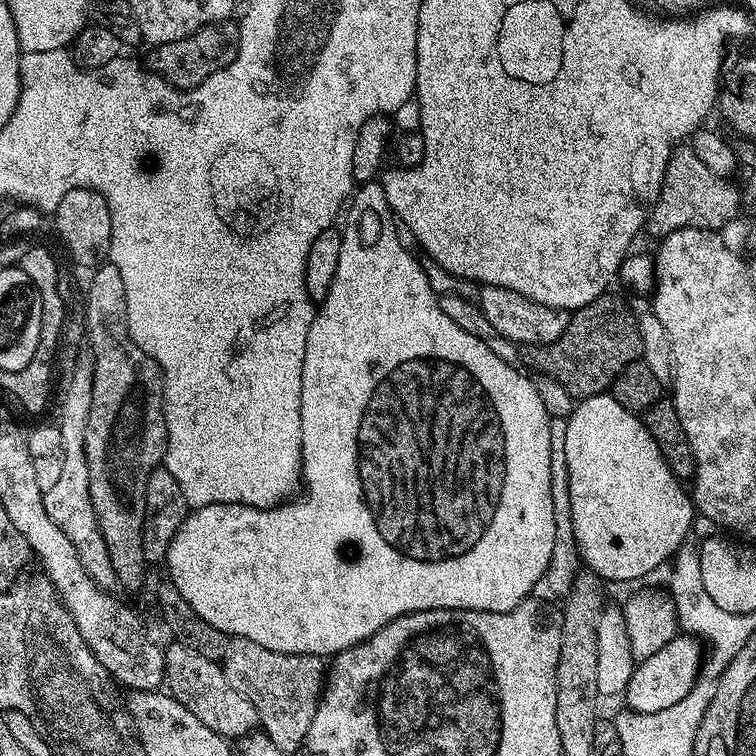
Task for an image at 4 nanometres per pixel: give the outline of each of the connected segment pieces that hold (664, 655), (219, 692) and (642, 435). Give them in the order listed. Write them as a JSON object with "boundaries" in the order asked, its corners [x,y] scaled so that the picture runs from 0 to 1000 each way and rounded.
{"boundaries":[[[[896,839],[890,847],[881,849],[870,865],[860,865],[860,870],[845,874],[840,880],[831,910],[823,917],[829,935],[837,942],[865,944],[870,939],[886,939],[921,906],[929,888],[927,848],[915,839]]],[[[237,849],[221,853],[217,857],[217,892],[225,919],[235,929],[241,929],[241,934],[246,934],[246,939],[251,939],[251,944],[257,944],[262,955],[278,960],[278,966],[283,966],[290,974],[298,976],[329,974],[332,968],[345,962],[336,929],[320,923],[320,918],[315,918],[315,913],[310,913],[310,907],[299,902],[295,882],[278,870],[267,870],[262,860],[251,860],[251,854]]],[[[808,521],[778,524],[758,538],[749,553],[749,616],[753,619],[754,675],[758,677],[758,704],[766,739],[775,747],[776,755],[787,757],[796,769],[806,767],[847,767],[861,759],[866,751],[885,745],[894,729],[911,713],[910,702],[915,698],[918,684],[918,663],[907,649],[906,642],[894,634],[894,628],[881,616],[881,606],[876,606],[876,595],[870,595],[870,585],[860,579],[860,569],[843,546],[828,542]]]]}

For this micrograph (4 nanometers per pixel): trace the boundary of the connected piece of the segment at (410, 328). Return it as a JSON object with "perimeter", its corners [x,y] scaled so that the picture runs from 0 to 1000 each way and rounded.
{"perimeter":[[[478,242],[463,261],[458,286],[459,280],[460,298],[454,298],[452,302],[452,331],[447,336],[447,358],[442,362],[442,373],[437,378],[431,394],[422,398],[418,407],[418,419],[410,426],[410,442],[405,442],[405,474],[399,479],[399,537],[397,538],[399,606],[397,612],[399,615],[399,640],[403,647],[407,644],[407,652],[398,661],[386,659],[358,672],[332,672],[324,667],[279,667],[250,676],[249,684],[241,690],[241,696],[235,701],[235,706],[230,706],[230,717],[225,717],[220,742],[224,757],[221,757],[221,761],[228,772],[235,775],[241,791],[246,791],[250,802],[269,820],[278,823],[278,828],[294,833],[303,844],[319,841],[320,844],[331,844],[331,849],[341,849],[341,854],[352,854],[352,860],[368,860],[378,865],[405,865],[406,868],[422,868],[425,870],[443,869],[444,864],[470,852],[478,852],[484,844],[489,844],[496,836],[505,833],[505,828],[521,823],[521,817],[536,815],[544,810],[562,810],[581,804],[610,804],[628,810],[673,810],[680,807],[680,802],[685,802],[692,794],[700,792],[708,784],[704,782],[708,780],[709,771],[714,772],[721,766],[721,757],[724,750],[728,749],[734,720],[733,668],[728,651],[728,552],[722,537],[717,537],[717,526],[712,526],[708,507],[681,480],[659,474],[659,468],[653,468],[653,463],[648,463],[648,458],[643,458],[640,450],[622,442],[622,437],[611,437],[611,431],[602,429],[586,413],[582,403],[582,392],[579,386],[571,382],[571,376],[566,372],[565,357],[545,340],[544,331],[529,319],[530,303],[526,300],[524,287],[519,283],[516,267],[511,267],[511,251],[507,242]]]}

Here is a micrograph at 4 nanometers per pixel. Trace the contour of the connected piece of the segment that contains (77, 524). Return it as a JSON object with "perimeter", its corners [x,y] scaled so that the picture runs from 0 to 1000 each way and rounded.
{"perimeter":[[[112,474],[101,481],[90,509],[85,513],[85,530],[79,534],[79,556],[77,565],[82,574],[82,627],[73,635],[71,643],[58,651],[61,680],[98,717],[98,722],[118,759],[128,772],[142,774],[142,767],[149,766],[148,745],[140,717],[132,705],[127,681],[122,673],[119,659],[119,627],[111,594],[114,574],[114,553],[119,553],[119,532],[122,530],[122,476]]]}

